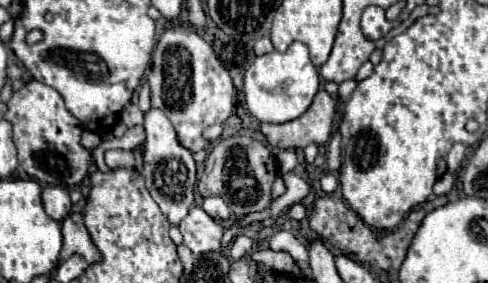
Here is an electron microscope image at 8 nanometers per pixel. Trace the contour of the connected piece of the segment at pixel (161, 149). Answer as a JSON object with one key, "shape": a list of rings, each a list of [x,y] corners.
{"shape":[[[150,108],[144,114],[144,128],[146,128],[146,152],[144,152],[144,178],[146,188],[152,198],[162,208],[164,216],[170,224],[180,224],[180,220],[188,214],[190,206],[194,204],[194,186],[196,186],[196,164],[188,150],[176,142],[176,130],[166,118],[166,114],[158,108]]]}

